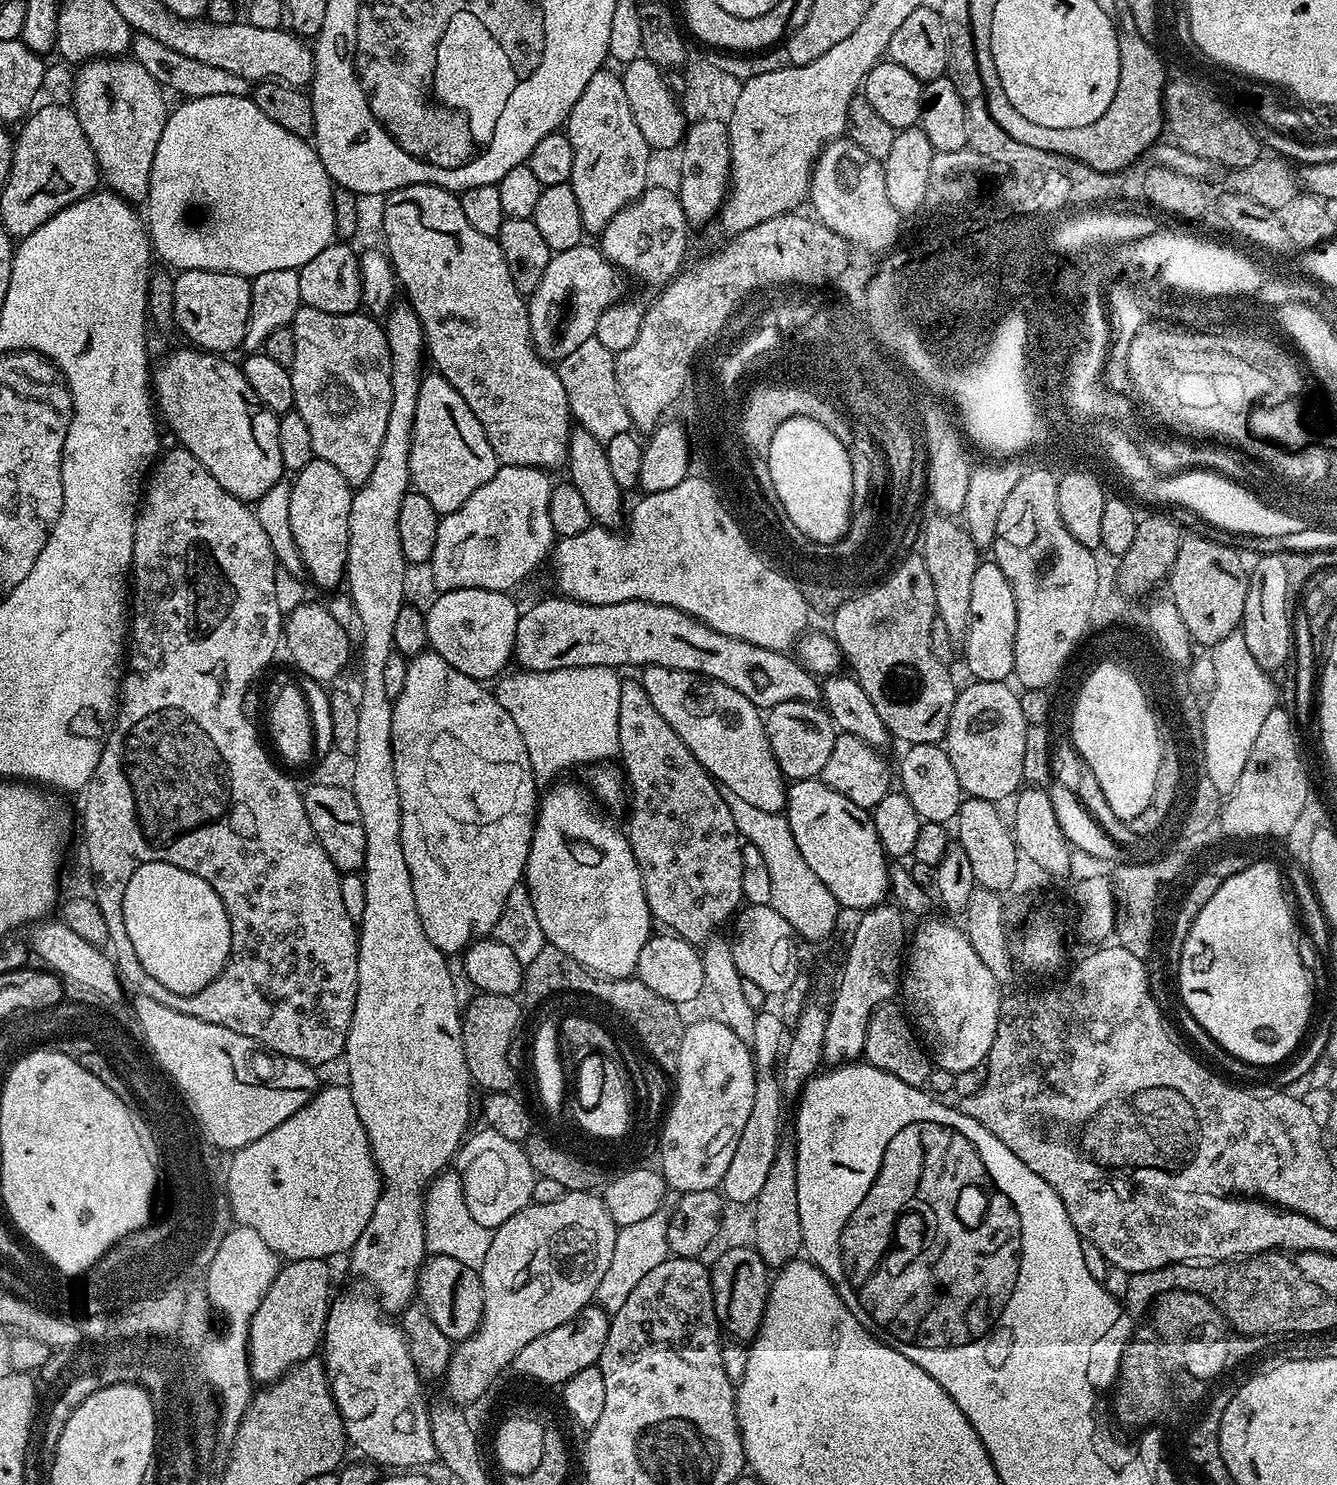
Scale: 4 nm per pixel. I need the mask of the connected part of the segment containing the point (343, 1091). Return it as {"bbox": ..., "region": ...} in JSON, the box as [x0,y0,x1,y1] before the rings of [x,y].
{"bbox":[226,1083,382,1261],"region":[[[343,1083],[332,1084],[329,1088],[321,1087],[316,1095],[312,1097],[312,1100],[302,1106],[302,1110],[290,1114],[290,1118],[286,1118],[281,1124],[276,1124],[274,1127],[265,1130],[262,1138],[235,1149],[231,1156],[232,1161],[228,1164],[226,1177],[233,1221],[237,1225],[256,1231],[257,1234],[262,1234],[266,1246],[270,1246],[270,1250],[274,1250],[285,1261],[305,1260],[306,1258],[328,1260],[333,1258],[332,1256],[338,1255],[339,1252],[347,1253],[354,1246],[354,1242],[358,1242],[370,1214],[374,1214],[376,1199],[382,1191],[382,1177],[376,1171],[375,1162],[372,1161],[372,1148],[368,1145],[368,1135],[358,1118],[358,1110],[354,1110],[354,1098],[348,1093],[347,1087]]]}

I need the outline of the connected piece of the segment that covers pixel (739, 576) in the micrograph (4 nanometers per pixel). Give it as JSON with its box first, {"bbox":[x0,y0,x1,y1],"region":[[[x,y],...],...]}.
{"bbox":[550,474,810,653],"region":[[[689,474],[685,480],[678,482],[678,486],[674,486],[671,490],[650,492],[641,495],[639,498],[641,500],[637,502],[636,509],[633,512],[631,509],[630,515],[626,520],[626,528],[628,524],[628,540],[624,536],[619,536],[621,534],[619,531],[591,526],[584,533],[574,534],[573,537],[560,538],[555,541],[550,553],[550,565],[552,564],[553,570],[556,571],[556,580],[560,583],[559,591],[563,595],[567,596],[569,600],[577,600],[587,604],[617,604],[627,600],[648,600],[651,604],[668,604],[672,608],[677,608],[686,614],[690,614],[696,620],[701,620],[706,626],[710,626],[730,638],[742,638],[754,646],[762,646],[766,650],[774,650],[775,652],[787,653],[799,641],[809,627],[808,616],[810,617],[810,609],[806,598],[802,596],[798,586],[790,578],[784,577],[774,568],[769,571],[768,568],[760,563],[760,558],[756,559],[756,554],[749,551],[748,544],[745,544],[744,539],[741,539],[744,529],[741,528],[737,518],[735,520],[724,509],[725,501],[722,496],[722,501],[720,501],[720,496],[716,493],[716,488],[710,481],[703,480],[702,477],[696,476],[696,474]]]}

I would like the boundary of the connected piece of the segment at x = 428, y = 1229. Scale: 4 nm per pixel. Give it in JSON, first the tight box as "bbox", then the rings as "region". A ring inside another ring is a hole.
{"bbox":[424,1170,493,1269],"region":[[[445,1170],[428,1185],[424,1194],[424,1247],[431,1255],[458,1258],[462,1266],[479,1269],[480,1263],[486,1258],[486,1250],[490,1250],[493,1229],[474,1222],[473,1215],[467,1210],[463,1196],[463,1184],[456,1170]]]}

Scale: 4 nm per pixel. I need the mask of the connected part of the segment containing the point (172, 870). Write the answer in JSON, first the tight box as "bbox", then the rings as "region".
{"bbox":[123,863,232,996],"region":[[[172,863],[140,864],[123,894],[123,917],[140,968],[180,996],[204,989],[228,961],[232,935],[221,898],[204,878]]]}

